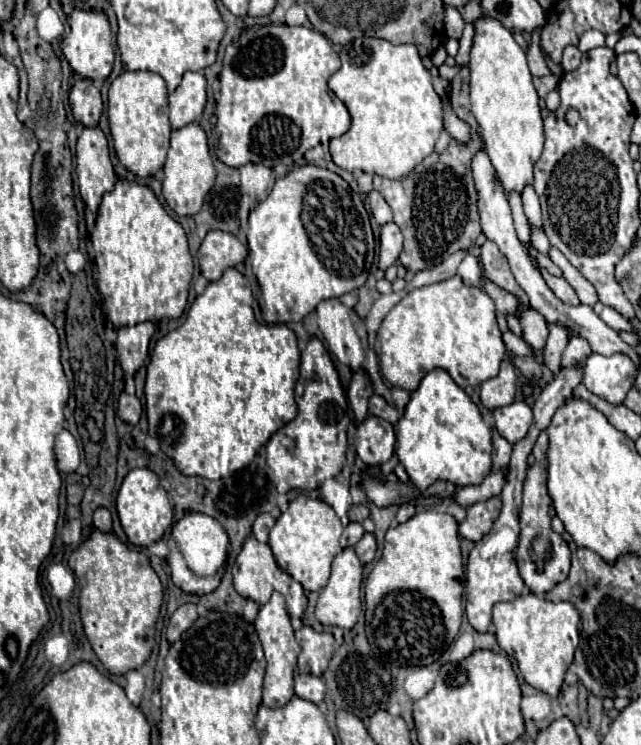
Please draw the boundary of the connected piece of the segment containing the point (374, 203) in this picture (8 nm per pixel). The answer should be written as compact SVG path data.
M371 191L369 193L369 205L371 205L371 213L375 217L375 221L379 225L385 225L389 221L393 221L393 215L391 215L391 209L387 205L387 201L381 197L379 191Z

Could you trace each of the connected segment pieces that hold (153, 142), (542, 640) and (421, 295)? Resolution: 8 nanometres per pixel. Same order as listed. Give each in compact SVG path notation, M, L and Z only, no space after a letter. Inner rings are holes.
M123 71L109 87L107 113L119 163L137 177L151 177L163 169L171 135L165 81L151 71Z
M527 593L509 603L495 603L493 625L499 647L517 661L523 679L531 687L557 697L579 645L579 613L575 605L569 601L553 603Z
M455 275L447 281L425 285L409 291L383 319L381 329L377 331L379 341L379 367L383 377L393 385L405 391L415 391L419 381L433 369L445 369L451 379L461 387L477 387L483 381L491 379L499 371L499 363L505 357L505 345L501 341L501 331L495 321L495 305L483 289L463 285L461 277Z

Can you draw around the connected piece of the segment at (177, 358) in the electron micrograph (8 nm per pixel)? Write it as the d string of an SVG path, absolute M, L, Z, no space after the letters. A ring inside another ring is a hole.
M227 269L219 281L207 285L181 327L157 341L147 365L145 405L149 435L159 441L161 451L183 475L223 479L247 467L269 437L297 415L293 399L299 379L297 337L287 325L261 325L253 309L253 295L247 279L237 269Z

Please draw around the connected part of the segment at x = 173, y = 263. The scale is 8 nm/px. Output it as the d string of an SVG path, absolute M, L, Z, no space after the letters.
M117 181L115 189L103 195L97 225L89 237L95 251L97 287L115 329L183 315L193 259L183 227L167 215L149 187Z

